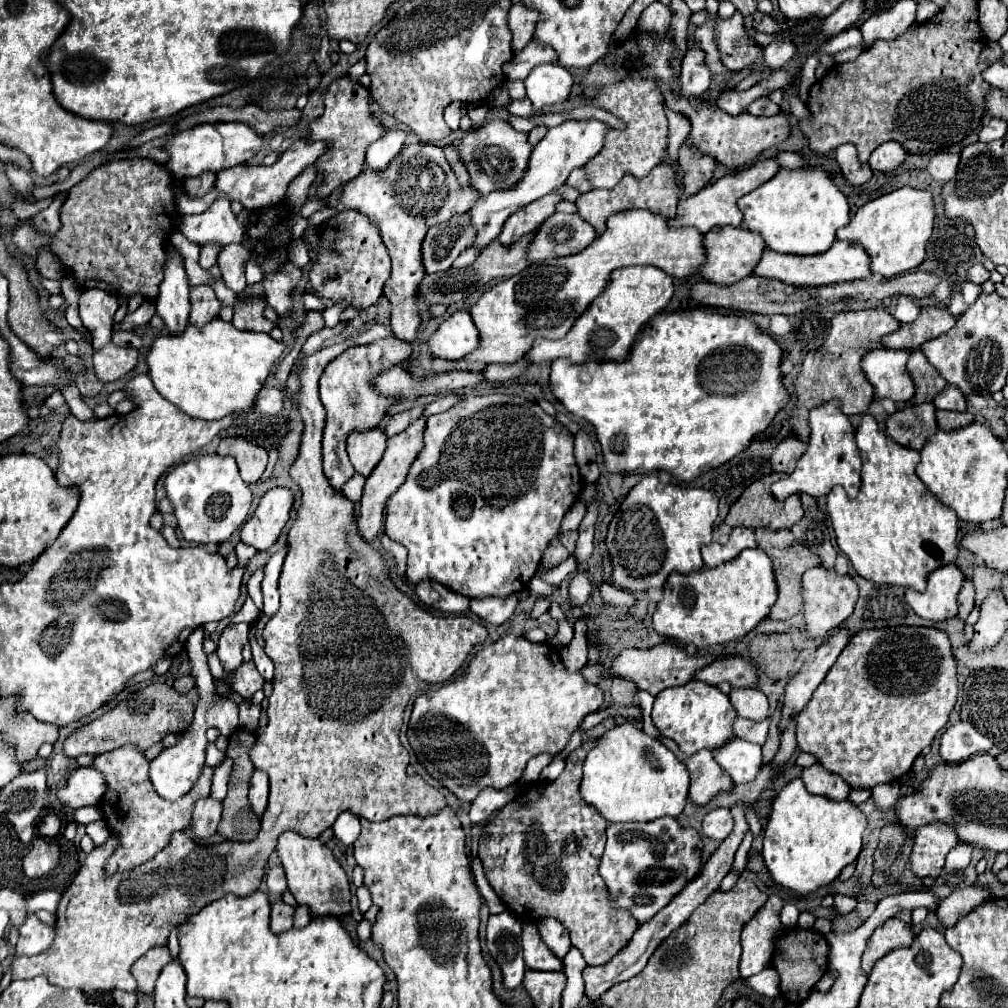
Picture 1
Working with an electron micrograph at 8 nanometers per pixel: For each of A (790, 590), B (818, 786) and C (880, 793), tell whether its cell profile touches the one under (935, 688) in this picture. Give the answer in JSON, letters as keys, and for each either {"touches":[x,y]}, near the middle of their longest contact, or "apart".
{"A":"apart","B":{"touches":[835,773]},"C":{"touches":[885,783]}}

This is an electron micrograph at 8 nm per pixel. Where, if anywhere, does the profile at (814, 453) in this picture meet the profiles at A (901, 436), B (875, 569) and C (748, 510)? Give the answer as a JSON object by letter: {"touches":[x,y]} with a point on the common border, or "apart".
{"A":"apart","B":{"touches":[859,473]},"C":{"touches":[773,494]}}

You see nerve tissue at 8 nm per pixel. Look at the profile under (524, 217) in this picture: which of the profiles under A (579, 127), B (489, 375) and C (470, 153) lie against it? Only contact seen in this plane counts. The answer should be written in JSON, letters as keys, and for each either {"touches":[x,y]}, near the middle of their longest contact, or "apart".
{"A":{"touches":[521,208]},"B":"apart","C":"apart"}

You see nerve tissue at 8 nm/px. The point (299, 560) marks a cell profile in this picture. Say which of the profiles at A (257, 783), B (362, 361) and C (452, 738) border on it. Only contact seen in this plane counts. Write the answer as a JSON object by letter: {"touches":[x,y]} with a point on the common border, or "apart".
{"A":{"touches":[268,789]},"B":{"touches":[324,421]},"C":{"touches":[441,683]}}

